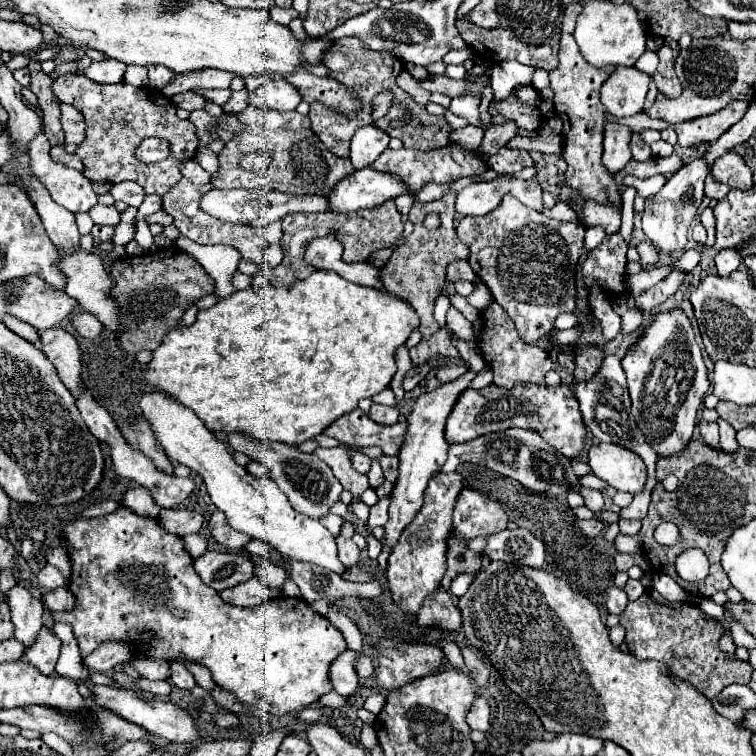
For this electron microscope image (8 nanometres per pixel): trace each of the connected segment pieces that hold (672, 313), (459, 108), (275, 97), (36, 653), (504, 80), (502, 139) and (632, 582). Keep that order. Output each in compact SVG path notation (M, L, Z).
M674 307L670 311L656 313L648 327L638 335L636 343L632 343L622 359L622 367L626 369L628 379L628 391L632 399L632 415L636 417L640 429L644 431L646 439L652 443L654 451L658 455L672 455L684 449L684 445L690 441L694 425L696 425L696 409L700 409L704 395L710 387L708 381L708 369L702 359L700 345L694 339L694 329L688 319L688 315Z
M464 95L464 97L456 97L456 99L452 99L452 103L450 103L450 107L448 107L448 111L450 113L454 113L454 115L458 115L458 117L464 117L464 119L468 119L470 121L470 125L480 125L480 117L479 117L479 105L481 100L472 97L472 95Z
M276 79L276 81L268 81L260 89L252 91L248 101L250 101L250 105L256 105L262 109L294 111L300 105L302 97L296 91L296 87L292 87L292 83L288 83L286 79Z
M42 627L36 643L24 649L24 655L28 663L32 663L38 671L42 671L44 675L52 675L60 657L60 639L48 627Z
M512 61L494 65L492 67L492 91L494 91L492 103L506 99L506 95L512 91L512 87L516 87L516 83L530 85L534 71L536 71L534 67L524 67L520 63L512 63Z
M506 119L504 125L488 127L478 153L484 157L484 161L488 161L488 157L494 155L496 151L500 151L506 145L506 141L516 135L516 131L518 131L518 127L516 127L516 123L512 123L512 119Z
M628 579L624 591L628 593L628 599L634 601L634 599L638 599L638 597L644 593L644 587L642 587L642 583L640 583L638 579Z

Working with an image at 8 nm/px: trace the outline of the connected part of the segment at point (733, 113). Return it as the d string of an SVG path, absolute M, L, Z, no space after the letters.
M732 101L728 107L700 119L690 119L684 123L674 125L674 131L678 133L678 143L682 147L692 147L700 143L714 143L724 131L728 131L734 123L738 123L750 103L744 101Z

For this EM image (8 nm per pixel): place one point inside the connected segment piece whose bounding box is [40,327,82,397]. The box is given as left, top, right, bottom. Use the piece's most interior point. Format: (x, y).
(60, 347)

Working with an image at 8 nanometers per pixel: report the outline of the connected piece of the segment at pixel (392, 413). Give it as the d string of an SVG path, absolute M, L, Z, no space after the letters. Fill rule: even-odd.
M372 405L368 417L380 425L394 425L398 421L398 409L396 407L386 407L386 405Z

